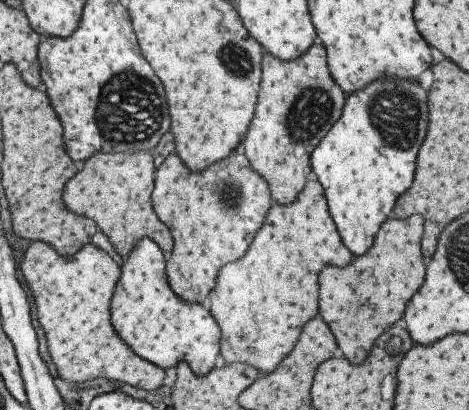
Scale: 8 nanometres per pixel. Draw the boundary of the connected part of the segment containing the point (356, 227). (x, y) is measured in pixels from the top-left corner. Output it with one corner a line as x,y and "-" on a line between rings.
395,78
368,83
345,99
339,119
313,148
309,163
323,188
341,243
353,255
363,255
397,197
411,185
415,153
425,137
428,111
425,91
417,83

